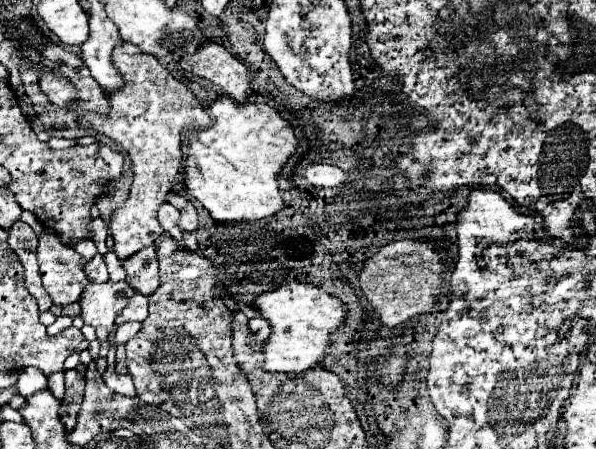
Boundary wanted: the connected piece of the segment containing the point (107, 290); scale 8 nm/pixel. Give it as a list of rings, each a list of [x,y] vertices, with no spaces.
[[[127,281],[121,283],[89,283],[85,291],[81,293],[79,305],[81,305],[81,317],[85,325],[95,327],[97,339],[103,343],[113,325],[117,313],[127,305],[131,299],[133,289],[129,289]]]

